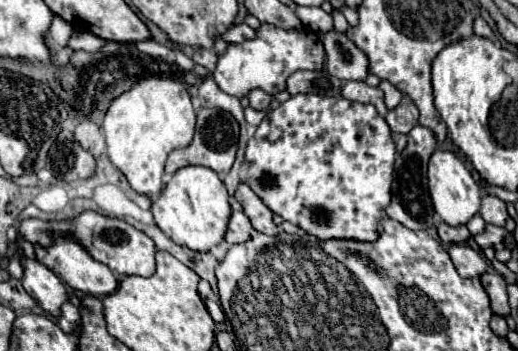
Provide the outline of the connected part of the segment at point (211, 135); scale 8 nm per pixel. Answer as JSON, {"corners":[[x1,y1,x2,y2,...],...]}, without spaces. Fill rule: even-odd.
{"corners":[[200,109,198,111,198,123,196,123,196,135,192,139,192,143,186,149,176,149,174,153,170,153,168,163,166,163,166,181,172,179,172,175,188,165,202,165,208,167,216,173,228,173,234,157,236,157,236,149,238,149,238,137,240,137,240,127,238,121,222,109]]}

